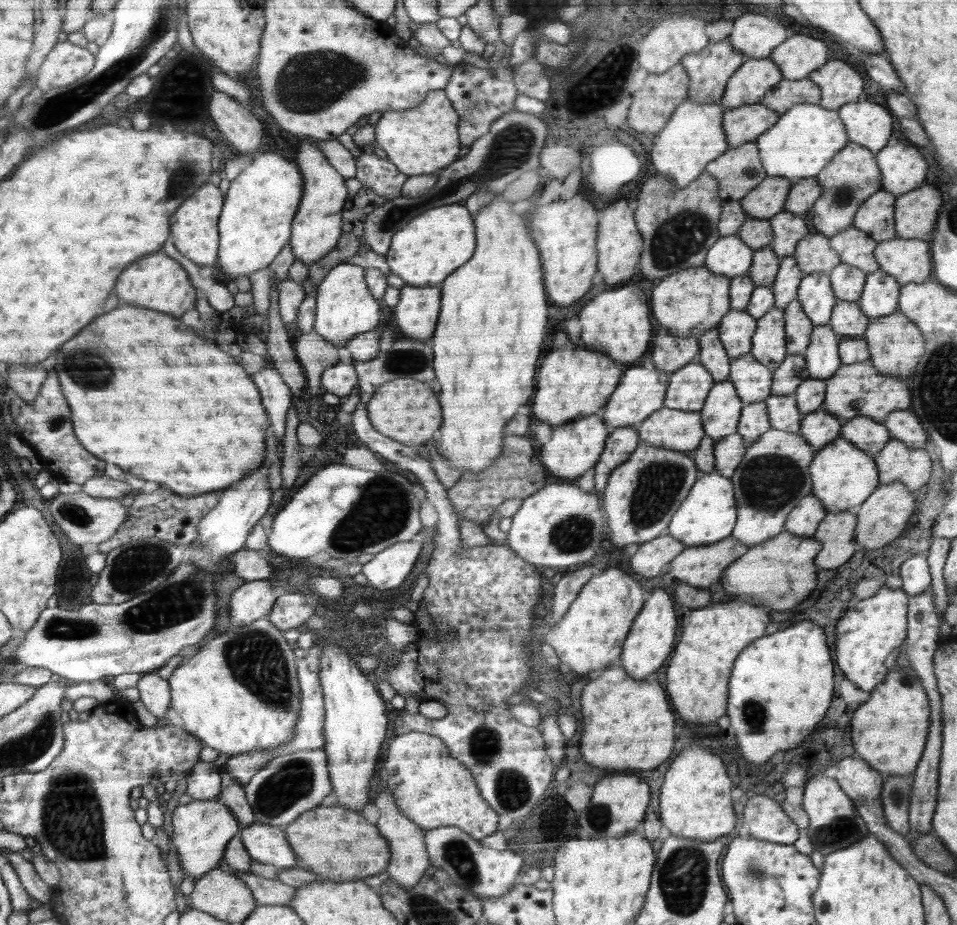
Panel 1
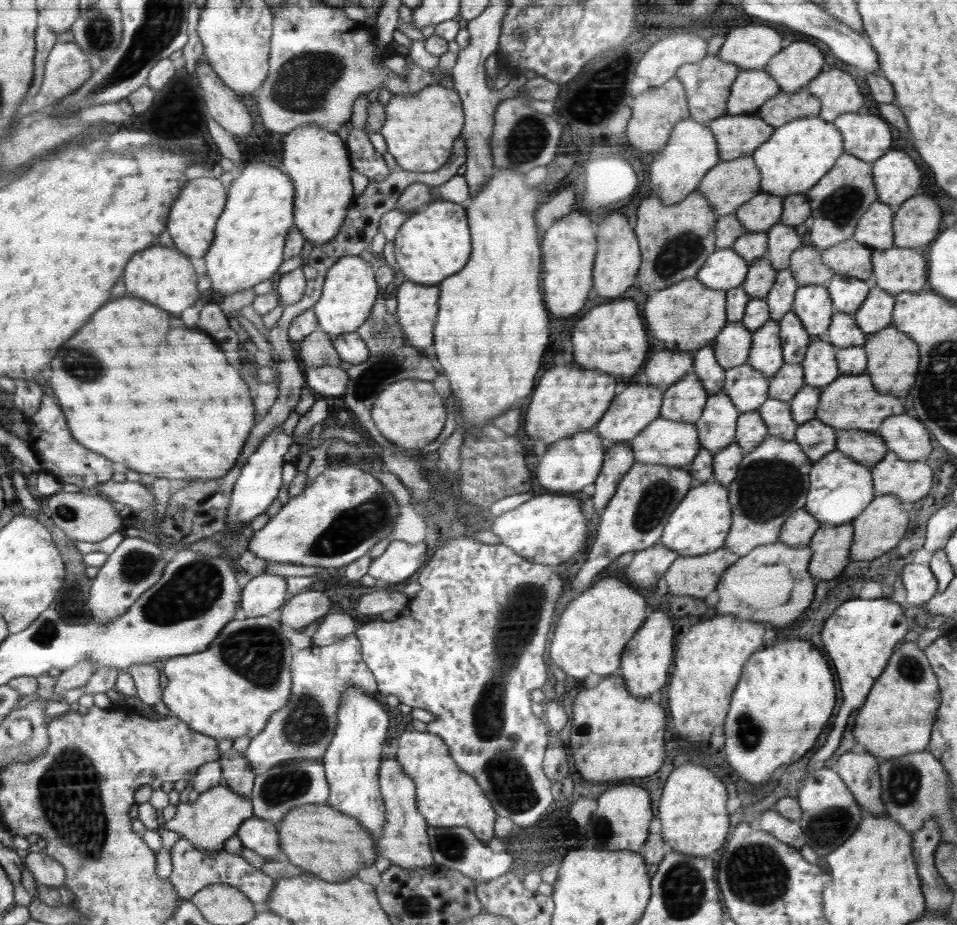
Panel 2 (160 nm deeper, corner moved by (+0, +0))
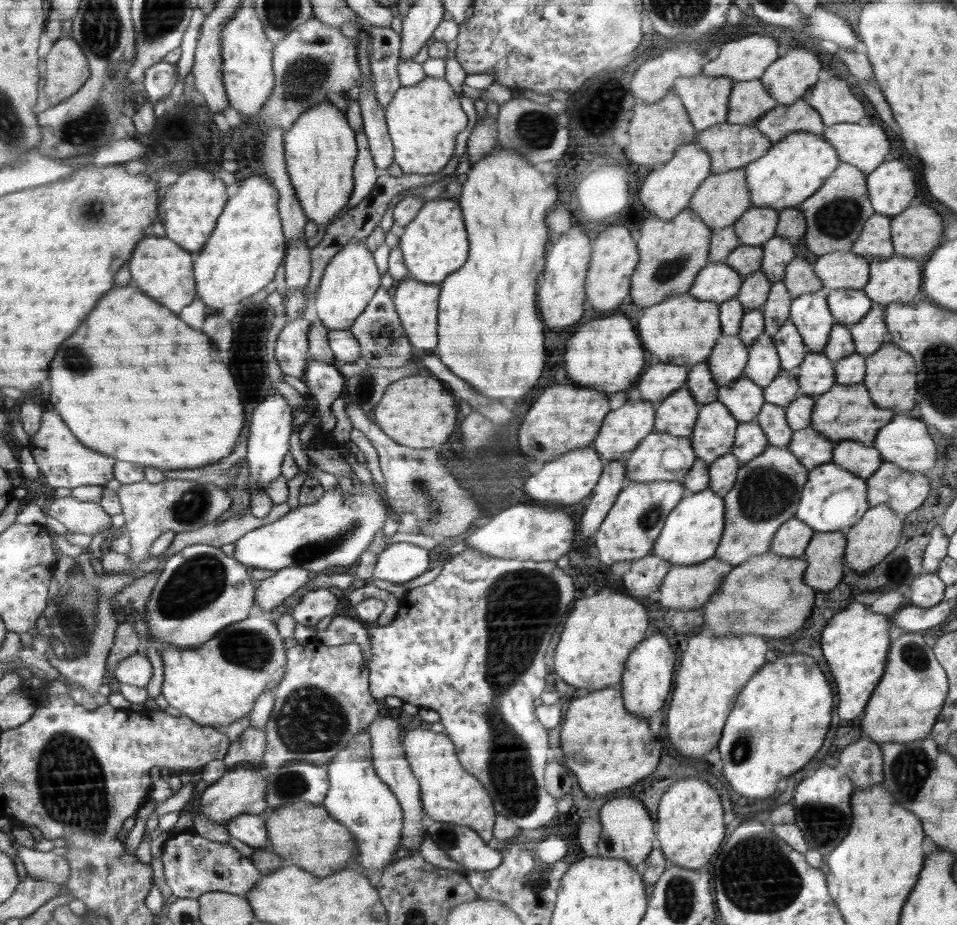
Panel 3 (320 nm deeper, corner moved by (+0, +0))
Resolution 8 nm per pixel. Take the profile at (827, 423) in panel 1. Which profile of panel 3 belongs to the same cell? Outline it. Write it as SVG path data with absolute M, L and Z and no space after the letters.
M812 426L793 431L792 442L788 449L809 471L830 462L836 444L816 432Z

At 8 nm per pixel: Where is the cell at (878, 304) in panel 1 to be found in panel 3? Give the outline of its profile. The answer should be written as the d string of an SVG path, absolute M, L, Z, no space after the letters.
M871 302L871 309L860 322L849 327L855 352L862 356L870 356L887 340L885 325L886 305Z

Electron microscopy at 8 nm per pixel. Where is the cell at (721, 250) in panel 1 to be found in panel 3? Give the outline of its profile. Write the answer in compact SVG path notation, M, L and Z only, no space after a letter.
M725 261L710 262L699 272L689 293L698 300L721 304L735 298L743 282L740 272Z

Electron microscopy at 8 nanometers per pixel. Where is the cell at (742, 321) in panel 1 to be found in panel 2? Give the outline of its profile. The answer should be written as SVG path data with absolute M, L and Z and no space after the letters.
M740 320L727 322L721 334L712 343L718 365L725 371L742 367L748 362L752 346L753 333Z

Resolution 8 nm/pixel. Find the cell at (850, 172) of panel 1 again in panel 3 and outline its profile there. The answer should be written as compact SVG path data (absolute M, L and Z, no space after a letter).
M840 163L821 188L796 206L804 215L807 230L801 244L818 257L831 252L848 252L861 236L874 209L868 193L868 176L852 164Z

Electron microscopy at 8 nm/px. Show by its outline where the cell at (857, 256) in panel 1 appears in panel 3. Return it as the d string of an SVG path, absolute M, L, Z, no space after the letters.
M852 250L820 256L813 268L828 292L837 288L863 289L869 282L869 261Z

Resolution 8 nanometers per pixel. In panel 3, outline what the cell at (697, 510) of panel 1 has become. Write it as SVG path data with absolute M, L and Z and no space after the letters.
M708 488L696 494L687 493L682 499L682 504L677 505L678 508L673 508L674 512L670 511L670 520L665 520L666 532L662 532L662 540L654 544L652 553L672 565L688 567L713 559L725 532L724 497L718 496Z

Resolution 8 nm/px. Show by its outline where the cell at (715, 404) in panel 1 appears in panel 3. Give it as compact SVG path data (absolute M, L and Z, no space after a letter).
M720 401L700 406L696 426L689 437L697 458L710 465L729 454L736 442L738 425L736 417Z

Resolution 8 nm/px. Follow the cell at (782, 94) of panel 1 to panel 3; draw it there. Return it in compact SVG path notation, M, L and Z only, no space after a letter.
M802 98L790 106L777 105L766 116L762 116L762 120L758 122L756 128L765 133L773 145L781 142L789 132L800 130L812 134L823 134L825 132L821 114L812 105L806 104Z

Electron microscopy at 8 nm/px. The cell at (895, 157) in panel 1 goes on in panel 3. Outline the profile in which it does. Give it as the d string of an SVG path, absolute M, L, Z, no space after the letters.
M892 158L867 176L869 199L874 212L893 218L911 206L916 182L906 164Z

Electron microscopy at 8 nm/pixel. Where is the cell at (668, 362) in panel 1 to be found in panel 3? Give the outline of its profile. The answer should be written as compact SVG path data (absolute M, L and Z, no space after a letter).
M660 362L652 365L642 376L638 384L641 400L648 402L662 402L667 396L682 388L688 382L689 370L684 366L677 366Z

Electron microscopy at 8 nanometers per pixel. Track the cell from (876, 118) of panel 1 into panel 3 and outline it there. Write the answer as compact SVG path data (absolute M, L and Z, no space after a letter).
M878 121L825 127L824 137L837 150L841 163L852 164L866 174L877 170L890 152L888 136Z

